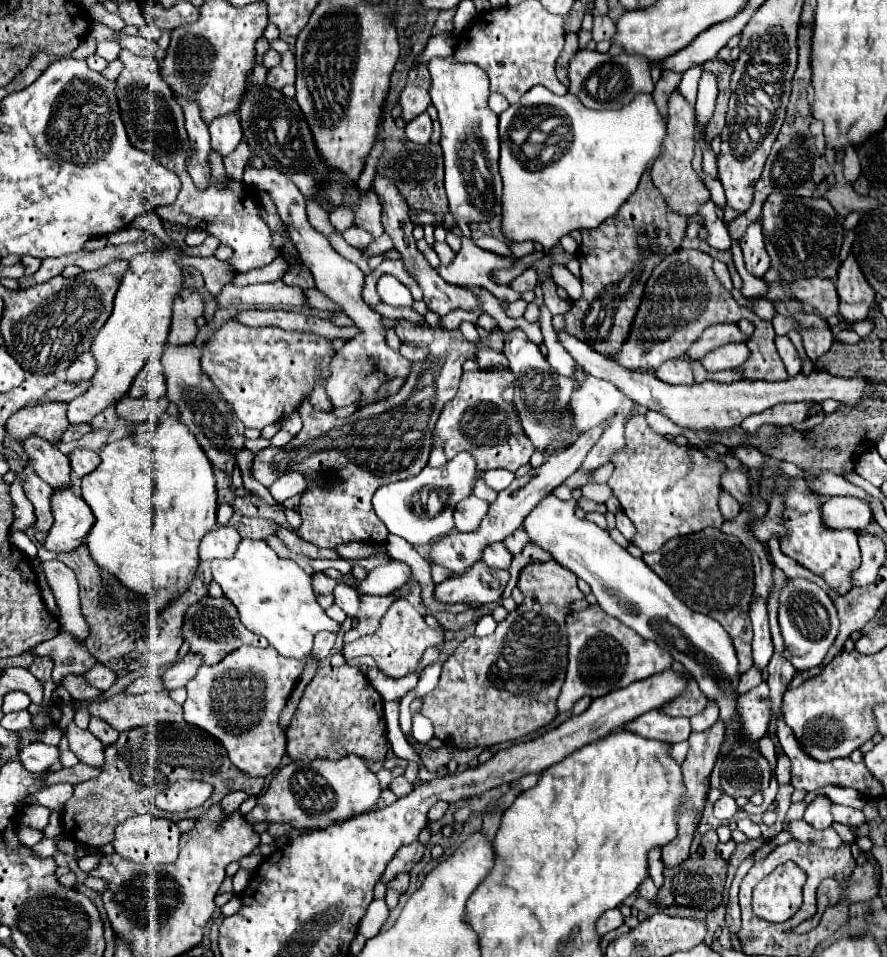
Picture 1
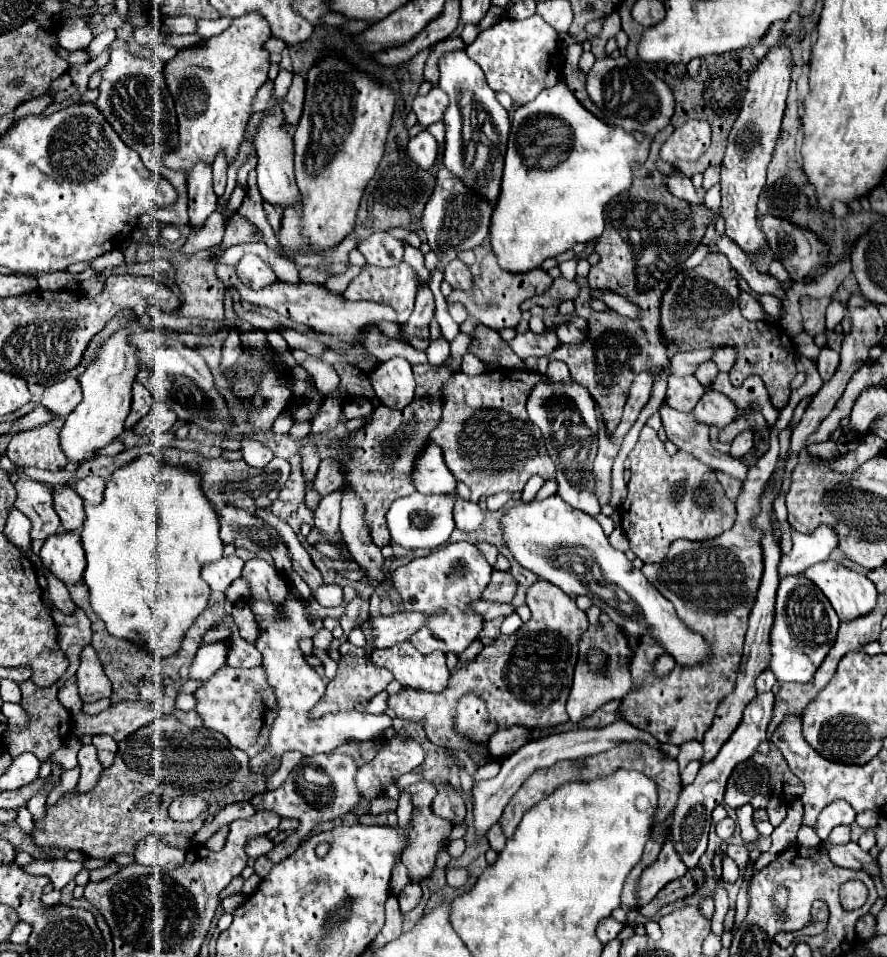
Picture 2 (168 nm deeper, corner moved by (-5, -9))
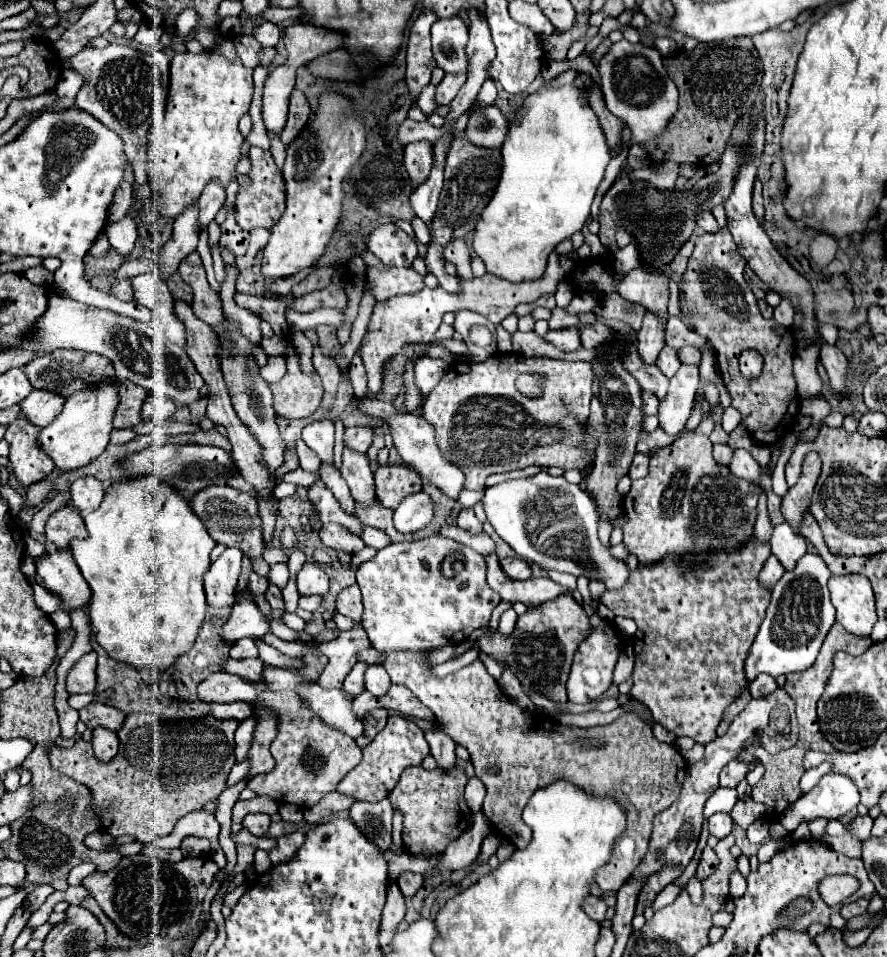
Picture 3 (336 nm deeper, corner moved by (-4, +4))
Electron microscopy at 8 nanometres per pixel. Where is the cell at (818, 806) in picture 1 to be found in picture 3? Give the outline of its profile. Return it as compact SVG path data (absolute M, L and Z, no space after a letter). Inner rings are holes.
M826 774L822 780L796 804L792 804L780 818L780 824L794 830L802 820L826 818L836 820L856 808L860 802L858 788L848 776Z

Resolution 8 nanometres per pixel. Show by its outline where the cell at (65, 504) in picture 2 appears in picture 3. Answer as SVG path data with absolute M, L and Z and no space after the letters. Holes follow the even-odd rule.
M68 504L64 510L54 512L46 522L46 540L52 542L56 550L64 550L74 538L88 538L88 532L80 512Z

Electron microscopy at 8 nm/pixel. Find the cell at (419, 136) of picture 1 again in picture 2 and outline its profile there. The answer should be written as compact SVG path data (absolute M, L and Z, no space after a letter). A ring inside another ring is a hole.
M425 129L419 135L411 137L409 147L407 147L409 157L421 167L421 169L431 169L435 159L437 159L437 141L435 137Z

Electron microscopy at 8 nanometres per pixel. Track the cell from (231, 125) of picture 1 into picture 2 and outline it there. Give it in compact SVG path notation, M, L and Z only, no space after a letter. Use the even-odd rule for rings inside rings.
M221 151L221 153L215 157L215 161L213 161L213 189L215 189L217 195L223 195L223 191L225 191L227 165L229 165L229 161L227 161L225 153Z

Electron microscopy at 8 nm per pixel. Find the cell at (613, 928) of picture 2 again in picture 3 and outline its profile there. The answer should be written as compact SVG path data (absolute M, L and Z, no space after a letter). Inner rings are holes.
M586 896L584 898L584 904L582 904L582 908L584 908L584 912L592 918L592 920L596 920L596 922L602 922L604 920L604 914L606 914L606 904L604 904L604 900L602 898L596 898L596 896Z

